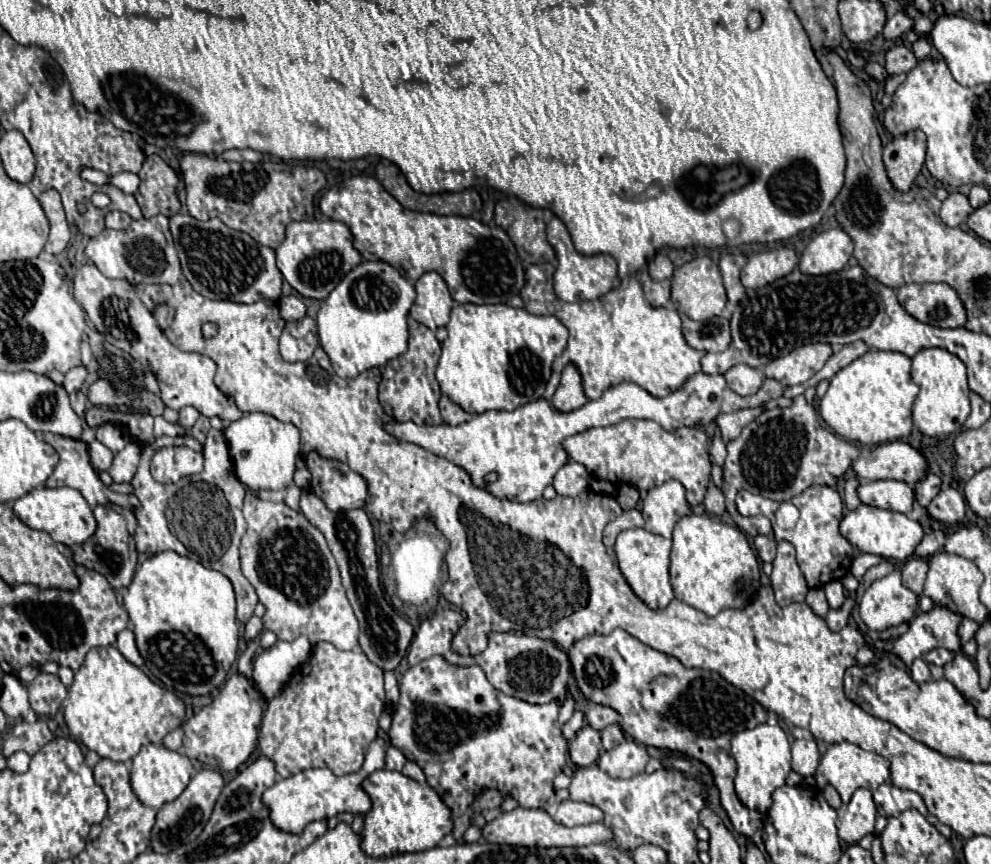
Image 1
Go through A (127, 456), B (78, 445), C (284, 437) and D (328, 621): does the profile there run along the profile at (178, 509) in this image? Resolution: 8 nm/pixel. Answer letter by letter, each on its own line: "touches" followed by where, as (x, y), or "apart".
A: touches (138, 463)
B: touches (137, 500)
C: touches (232, 462)
D: touches (238, 550)

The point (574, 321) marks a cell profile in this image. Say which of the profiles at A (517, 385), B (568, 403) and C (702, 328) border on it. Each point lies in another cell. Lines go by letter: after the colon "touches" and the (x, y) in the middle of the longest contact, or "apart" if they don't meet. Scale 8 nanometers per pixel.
A: touches (561, 322)
B: touches (580, 377)
C: touches (685, 339)

